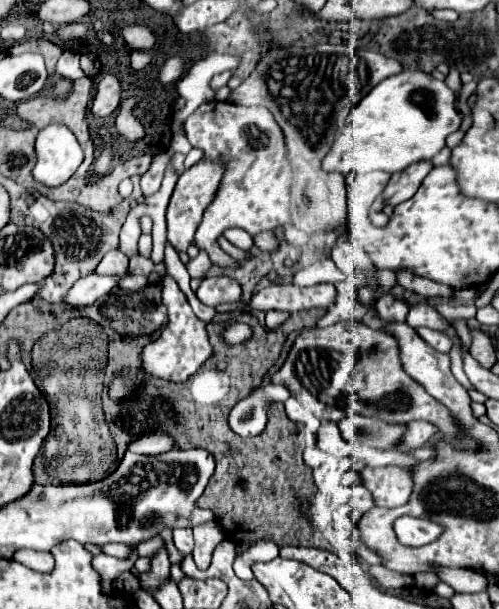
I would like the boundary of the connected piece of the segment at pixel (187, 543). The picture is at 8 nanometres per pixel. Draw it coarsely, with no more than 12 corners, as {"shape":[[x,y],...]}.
{"shape":[[173,529],[173,543],[183,555],[193,551],[191,529]]}

